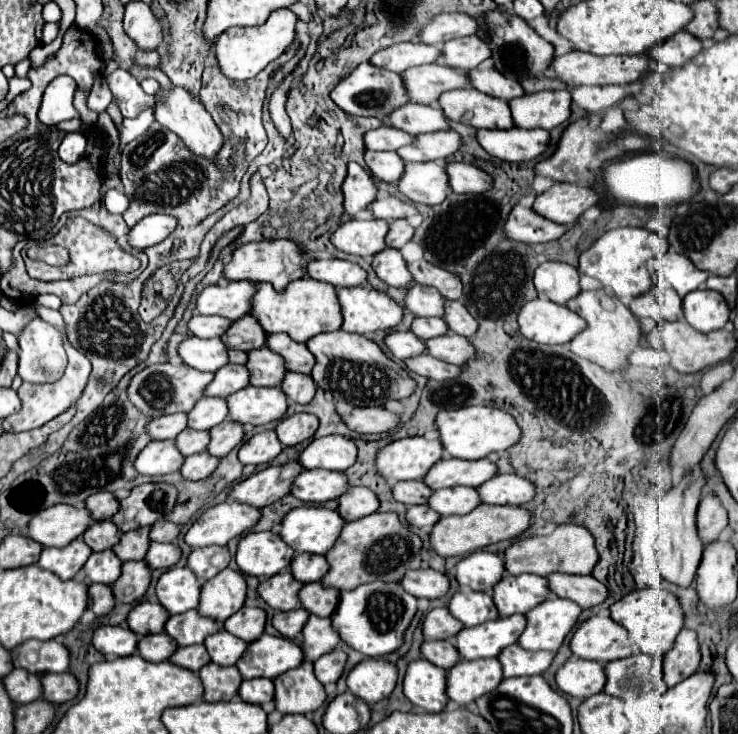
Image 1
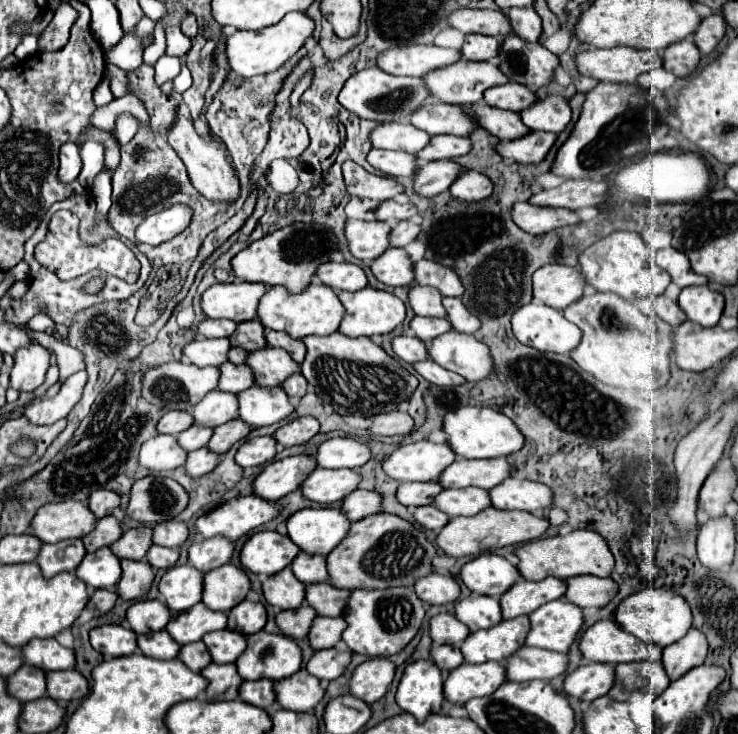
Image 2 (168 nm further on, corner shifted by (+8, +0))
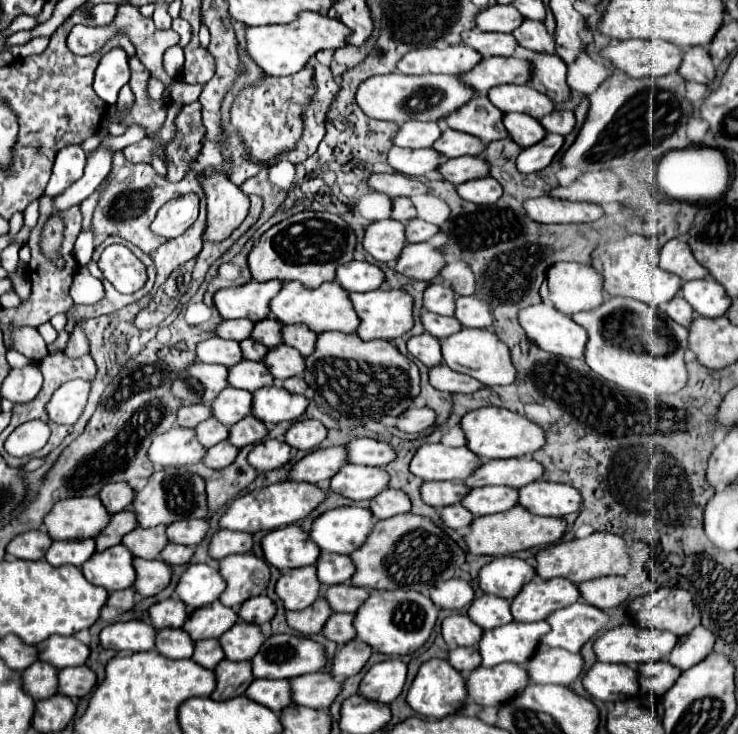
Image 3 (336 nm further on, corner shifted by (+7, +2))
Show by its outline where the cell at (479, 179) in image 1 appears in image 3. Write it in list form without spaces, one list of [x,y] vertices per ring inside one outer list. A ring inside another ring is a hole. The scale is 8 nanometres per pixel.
[[[485,176],[485,178],[475,178],[475,180],[459,184],[457,192],[467,202],[473,202],[473,204],[493,204],[503,194],[503,188],[501,188],[501,184],[495,178]]]

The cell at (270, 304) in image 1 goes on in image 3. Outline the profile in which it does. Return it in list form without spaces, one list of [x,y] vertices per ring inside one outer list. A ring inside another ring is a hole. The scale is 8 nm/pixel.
[[[335,280],[325,282],[315,290],[307,290],[299,282],[283,284],[283,288],[271,300],[271,314],[281,324],[305,324],[311,330],[315,330],[317,334],[327,332],[327,330],[353,334],[357,330],[357,326],[359,326],[359,318],[357,318],[353,306],[351,306],[349,294]]]

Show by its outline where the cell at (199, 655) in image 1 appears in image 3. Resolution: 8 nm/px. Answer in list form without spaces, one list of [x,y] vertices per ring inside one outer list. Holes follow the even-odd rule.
[[[199,640],[199,642],[195,642],[195,652],[193,652],[191,660],[201,664],[203,668],[213,670],[223,658],[225,658],[225,654],[223,654],[217,640]]]

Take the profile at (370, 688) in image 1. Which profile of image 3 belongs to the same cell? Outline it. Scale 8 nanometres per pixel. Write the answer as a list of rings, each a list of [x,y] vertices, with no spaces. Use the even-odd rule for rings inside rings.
[[[385,660],[377,662],[367,670],[359,684],[359,696],[375,702],[393,702],[405,684],[407,664],[401,660]]]

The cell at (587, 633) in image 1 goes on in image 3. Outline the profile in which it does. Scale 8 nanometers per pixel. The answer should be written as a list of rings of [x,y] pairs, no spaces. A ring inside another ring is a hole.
[[[621,624],[601,634],[595,644],[599,662],[617,664],[643,664],[669,656],[677,638],[663,630],[639,630],[635,624]]]

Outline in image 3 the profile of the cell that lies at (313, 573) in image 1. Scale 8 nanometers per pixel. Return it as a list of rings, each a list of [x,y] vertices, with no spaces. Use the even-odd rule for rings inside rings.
[[[321,552],[321,556],[317,558],[317,578],[321,584],[325,586],[333,586],[333,584],[343,584],[347,582],[353,572],[355,566],[351,562],[349,556],[341,556],[341,554],[329,554],[329,552]]]

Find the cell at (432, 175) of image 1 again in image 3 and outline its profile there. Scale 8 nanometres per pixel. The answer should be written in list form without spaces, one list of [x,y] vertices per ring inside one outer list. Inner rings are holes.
[[[463,156],[463,158],[451,158],[439,164],[437,172],[443,176],[443,180],[451,184],[463,184],[475,178],[483,178],[489,174],[485,160],[477,156]]]

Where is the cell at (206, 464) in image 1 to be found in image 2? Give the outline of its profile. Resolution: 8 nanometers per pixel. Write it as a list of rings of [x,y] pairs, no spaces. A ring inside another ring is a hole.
[[[210,448],[194,450],[194,452],[188,454],[188,460],[186,460],[186,474],[192,476],[192,478],[204,476],[204,474],[212,472],[212,470],[218,466],[218,460],[220,460],[220,454],[210,452]]]

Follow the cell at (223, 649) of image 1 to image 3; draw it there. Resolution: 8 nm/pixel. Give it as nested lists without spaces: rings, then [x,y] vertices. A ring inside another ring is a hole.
[[[237,622],[233,628],[221,634],[219,644],[227,660],[251,660],[263,644],[263,634],[253,624]]]

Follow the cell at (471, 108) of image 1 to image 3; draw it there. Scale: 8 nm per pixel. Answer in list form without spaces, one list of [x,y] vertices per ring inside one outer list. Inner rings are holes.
[[[519,112],[505,114],[503,124],[505,124],[505,130],[509,132],[509,138],[517,142],[521,148],[533,146],[545,136],[543,126],[539,126],[539,122],[527,114],[519,114]]]

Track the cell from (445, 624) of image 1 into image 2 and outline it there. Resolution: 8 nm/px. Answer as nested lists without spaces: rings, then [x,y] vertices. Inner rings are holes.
[[[438,614],[430,620],[430,636],[434,644],[462,644],[470,630],[454,614]]]

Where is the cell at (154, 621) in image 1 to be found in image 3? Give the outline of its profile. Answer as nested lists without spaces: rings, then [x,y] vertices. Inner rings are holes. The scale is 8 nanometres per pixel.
[[[161,600],[149,608],[149,618],[155,630],[181,628],[187,620],[187,608],[179,600]]]

